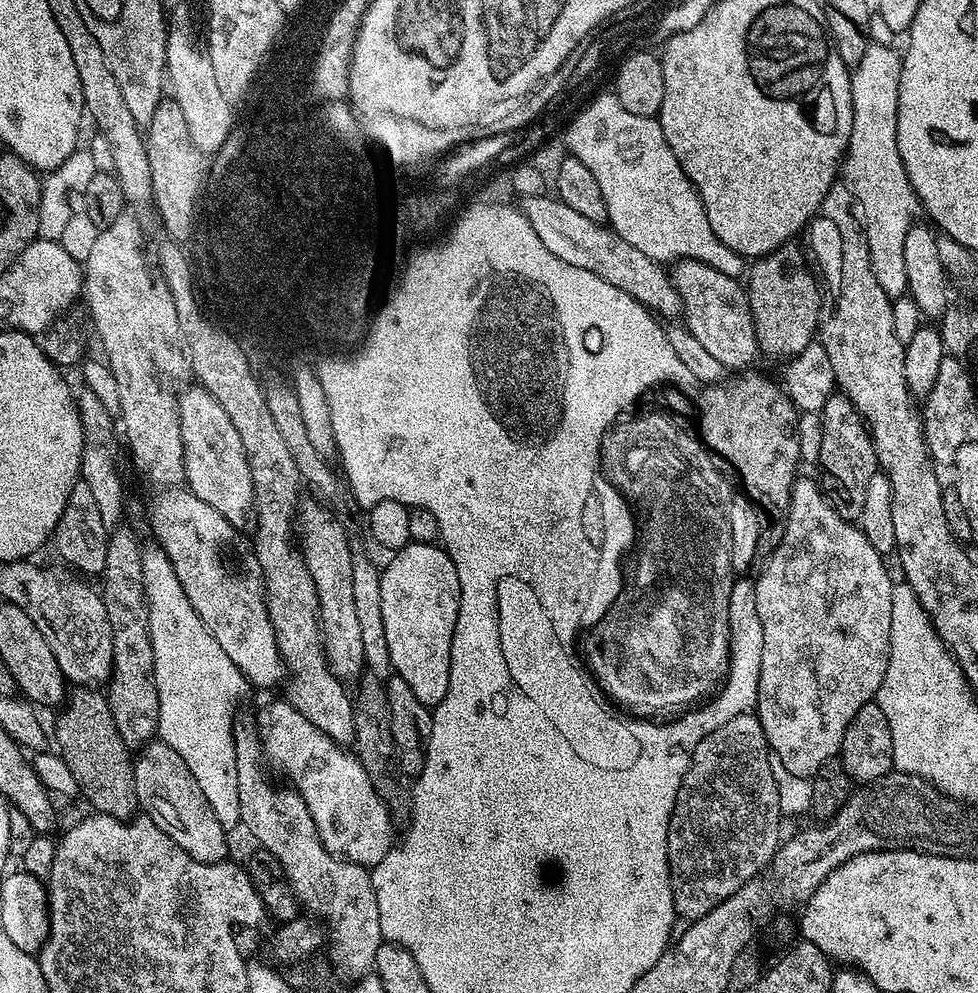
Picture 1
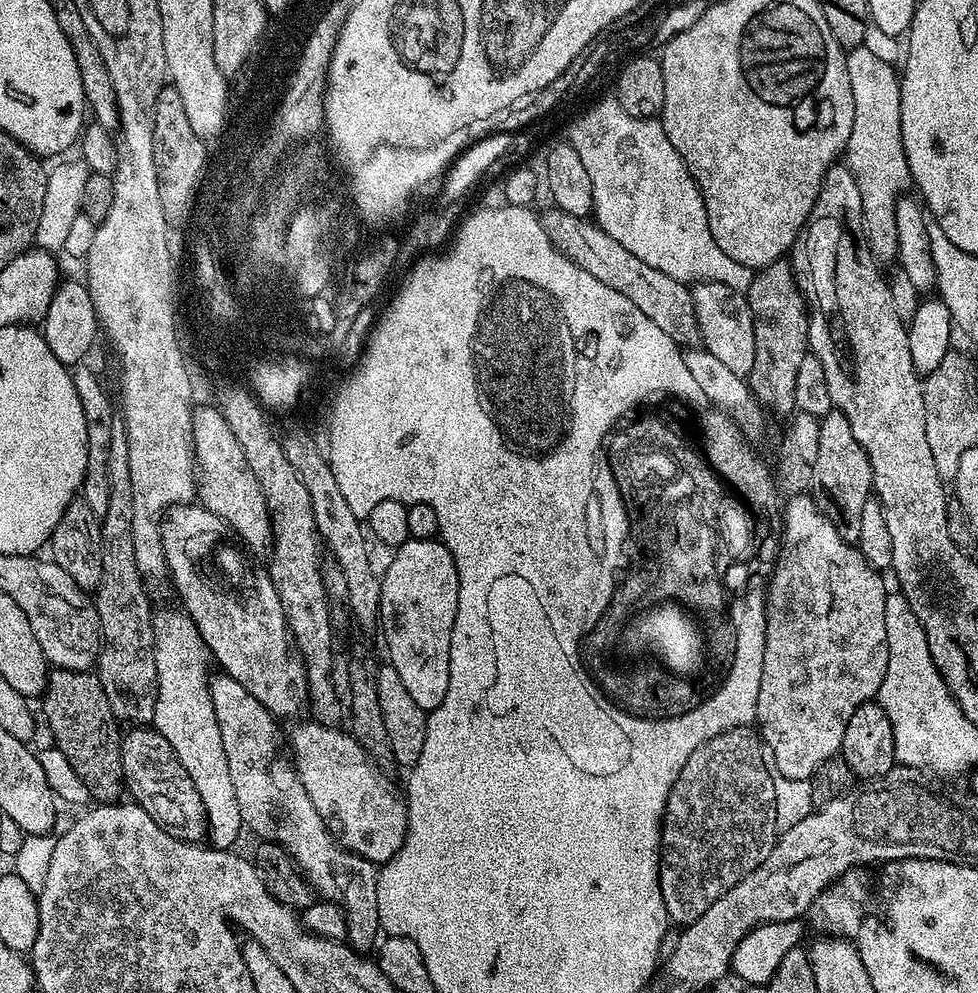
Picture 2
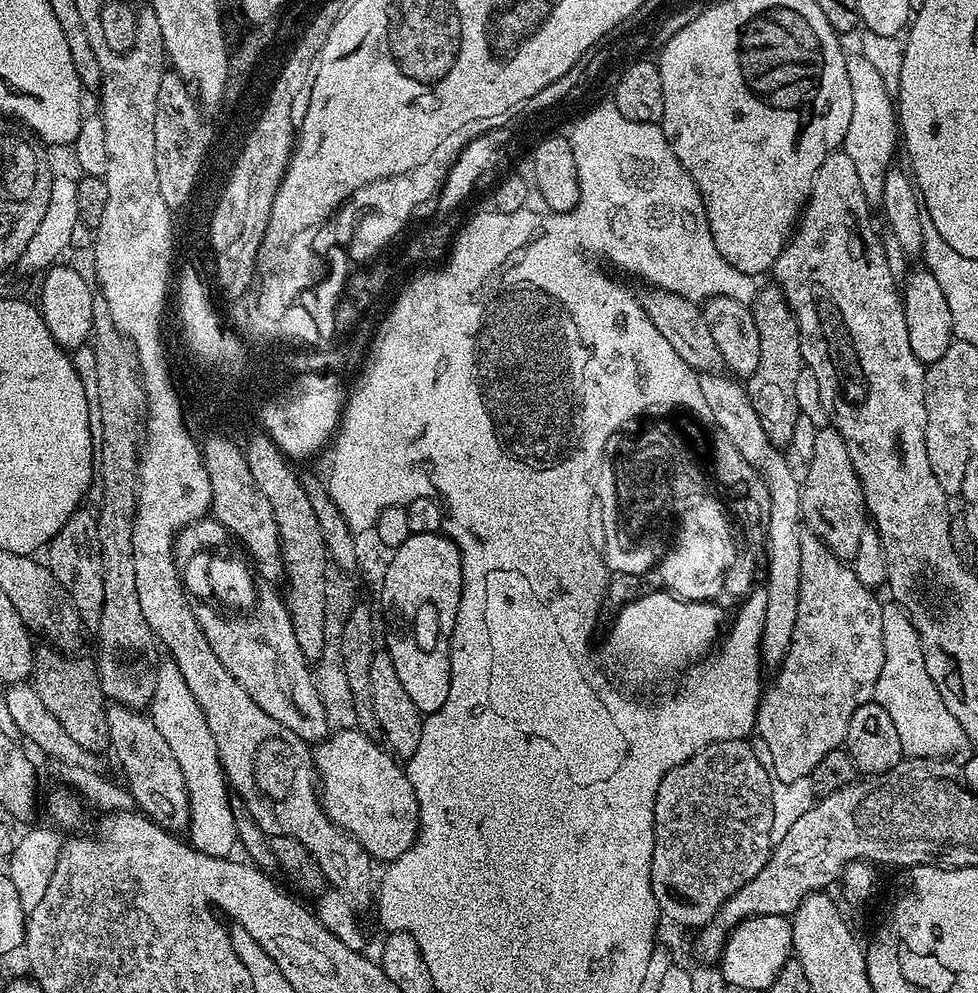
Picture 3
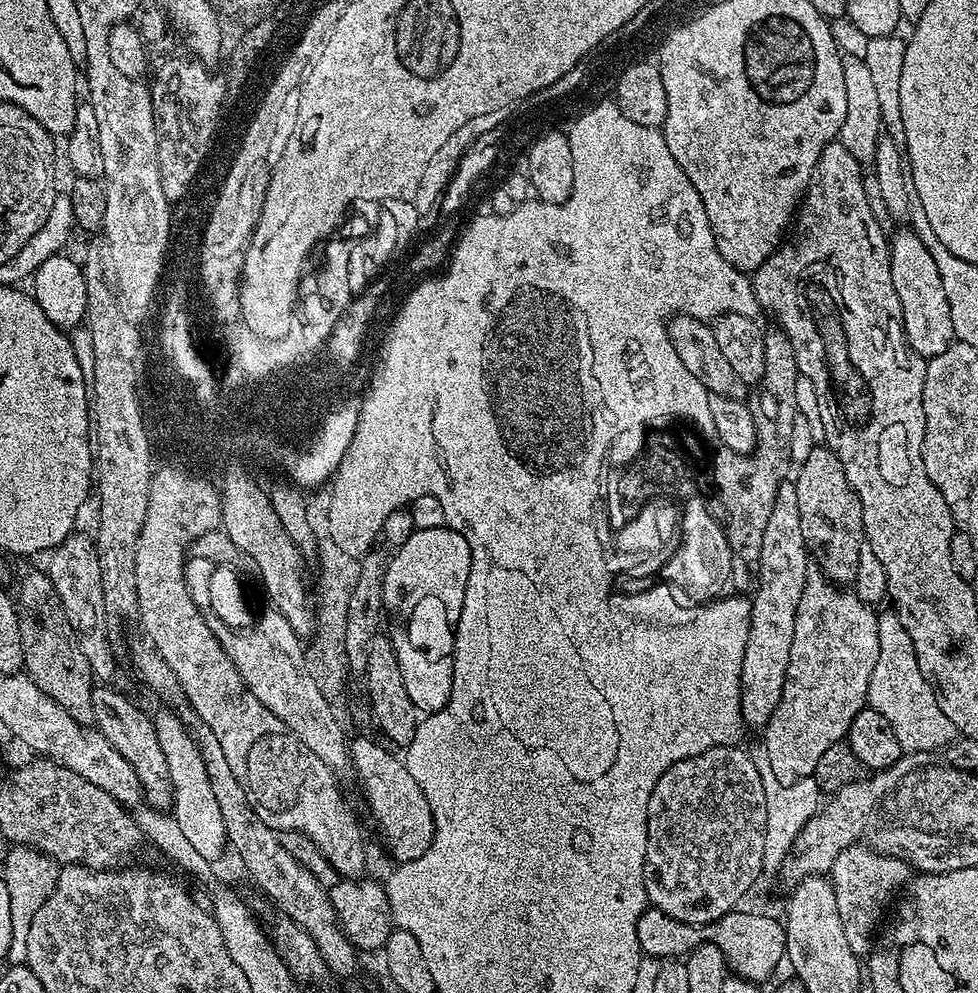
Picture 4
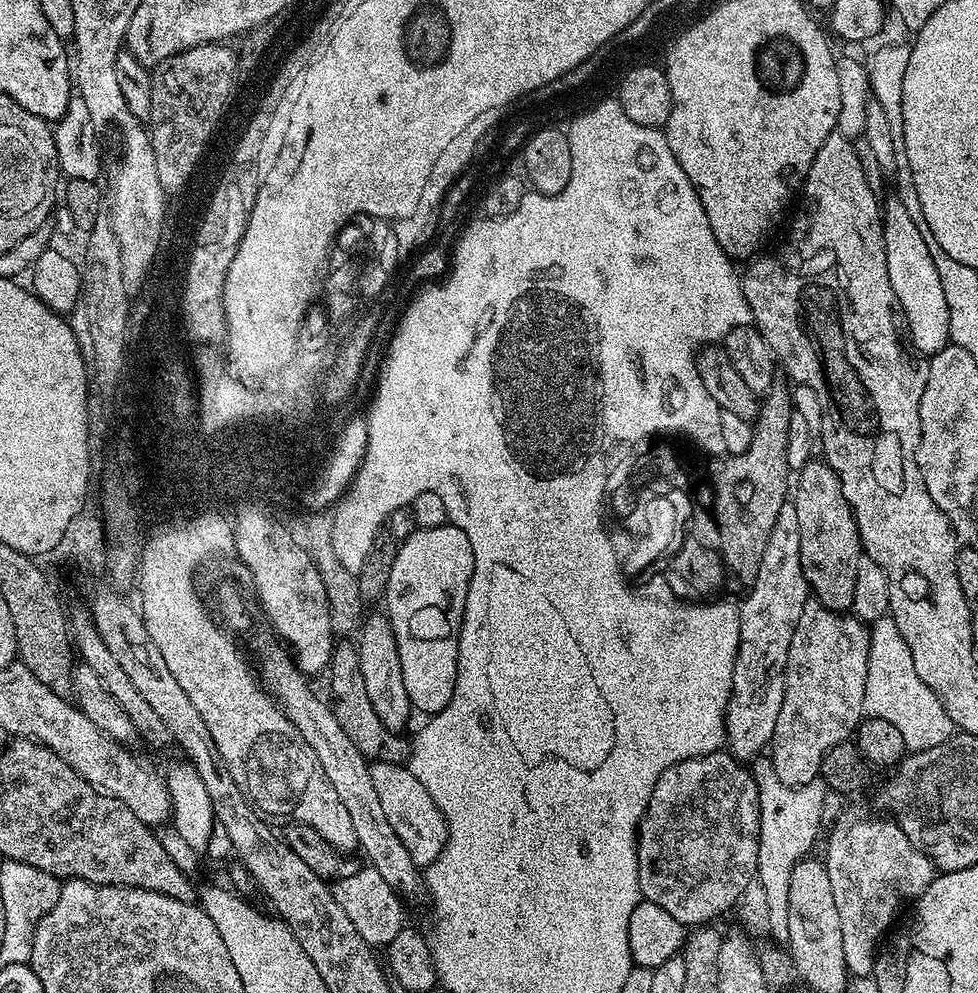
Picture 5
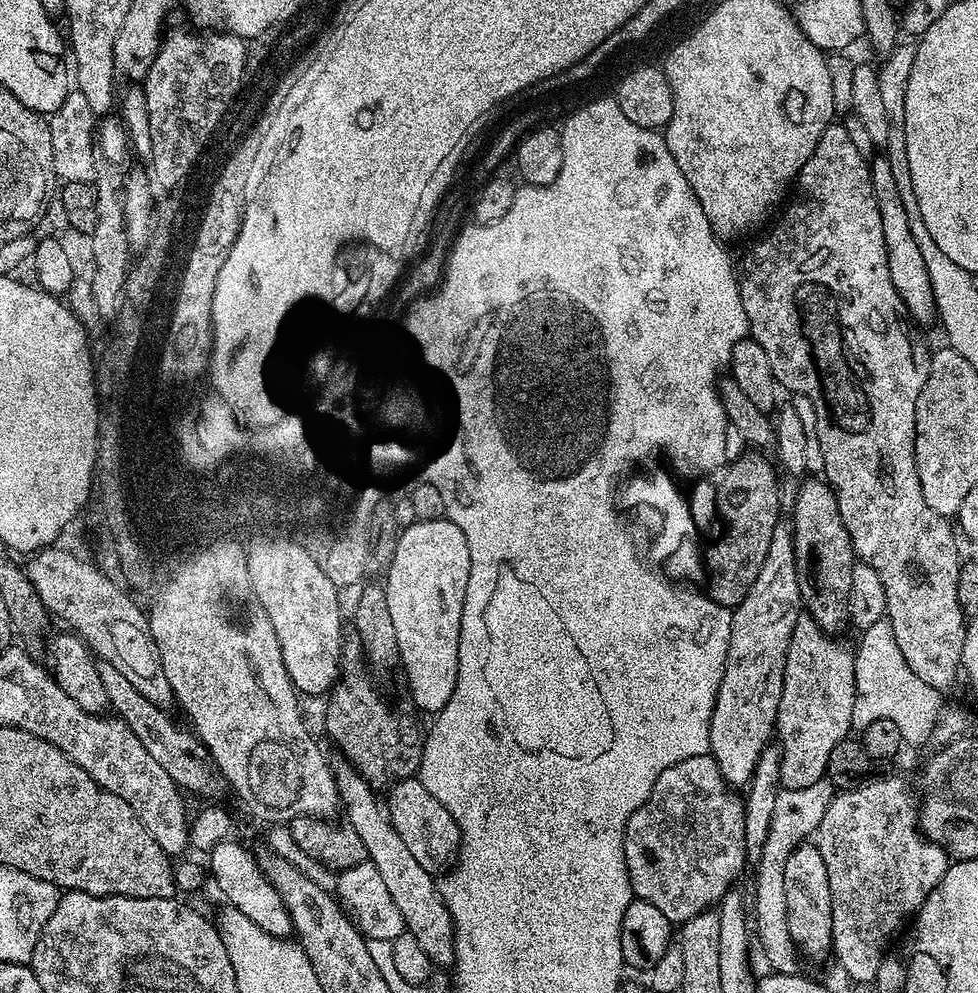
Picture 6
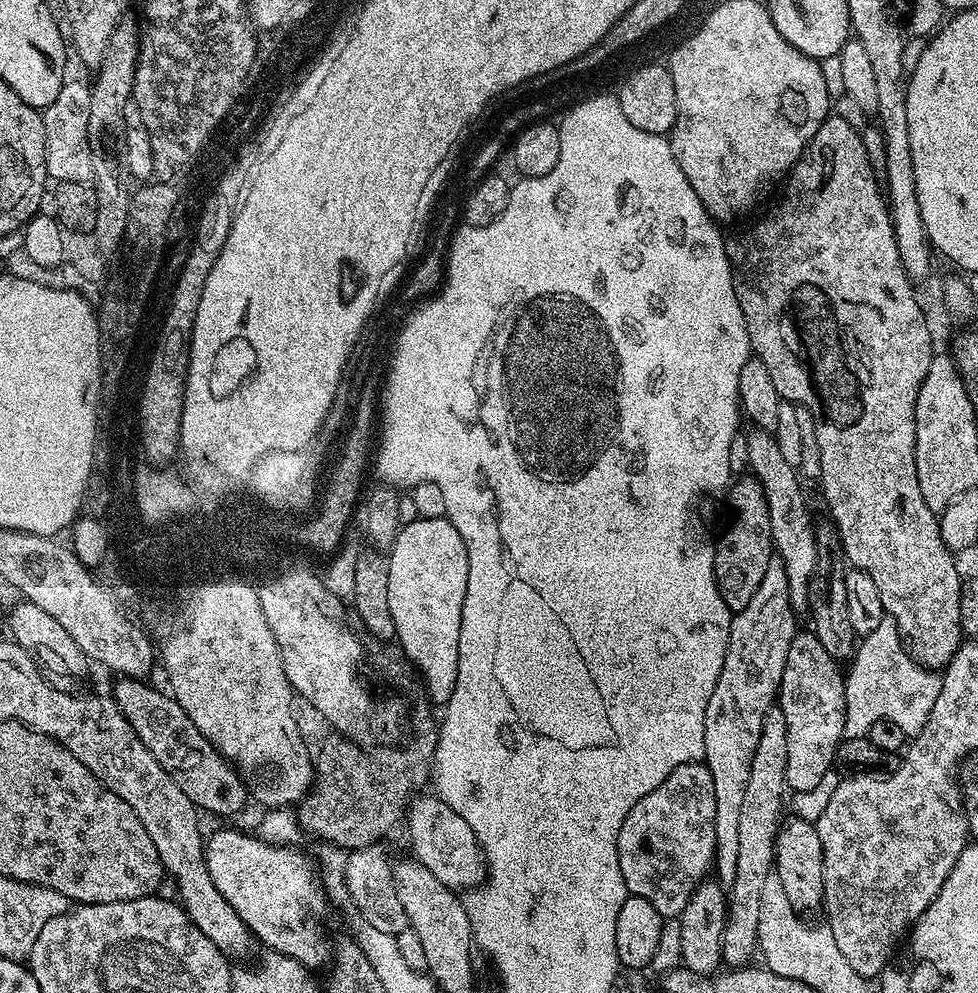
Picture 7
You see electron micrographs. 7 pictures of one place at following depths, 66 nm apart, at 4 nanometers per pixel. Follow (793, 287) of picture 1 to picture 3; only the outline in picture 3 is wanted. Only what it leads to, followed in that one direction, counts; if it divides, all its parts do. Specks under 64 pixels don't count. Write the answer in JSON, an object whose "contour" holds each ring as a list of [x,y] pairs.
{"contour":[[[775,286],[761,287],[750,307],[754,326],[758,326],[758,370],[747,377],[748,396],[761,419],[766,438],[773,447],[783,449],[793,437],[795,422],[800,416],[794,391],[798,374],[804,369],[798,322],[782,290]]]}

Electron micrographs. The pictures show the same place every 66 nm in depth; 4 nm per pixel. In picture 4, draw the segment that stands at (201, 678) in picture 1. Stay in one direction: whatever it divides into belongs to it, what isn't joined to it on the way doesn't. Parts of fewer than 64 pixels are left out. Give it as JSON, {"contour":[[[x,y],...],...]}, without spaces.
{"contour":[[[172,710],[163,711],[155,713],[154,719],[158,746],[162,746],[162,754],[166,754],[166,764],[170,766],[174,815],[184,837],[191,841],[198,853],[202,854],[203,858],[216,862],[224,848],[226,852],[229,842],[218,801],[214,798],[214,789],[210,786],[210,777],[206,774],[206,766],[202,762],[202,754],[179,715]]]}

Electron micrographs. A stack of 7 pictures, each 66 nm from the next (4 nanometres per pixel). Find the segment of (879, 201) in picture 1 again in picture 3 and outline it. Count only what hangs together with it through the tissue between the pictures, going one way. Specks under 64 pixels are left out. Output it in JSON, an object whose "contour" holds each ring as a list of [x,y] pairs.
{"contour":[[[849,55],[846,59],[846,75],[850,77],[850,94],[854,94],[854,114],[850,114],[850,130],[846,130],[846,138],[842,151],[854,158],[854,167],[858,169],[858,182],[862,182],[862,190],[869,201],[876,202],[883,194],[883,183],[887,172],[893,167],[892,159],[898,152],[898,108],[894,96],[899,87],[902,72],[902,55],[872,56],[867,60],[864,56]]]}

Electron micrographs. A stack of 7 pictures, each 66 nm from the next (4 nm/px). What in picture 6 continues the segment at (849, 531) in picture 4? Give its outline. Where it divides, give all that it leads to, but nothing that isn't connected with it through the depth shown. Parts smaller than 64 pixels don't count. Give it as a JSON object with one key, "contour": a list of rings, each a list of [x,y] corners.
{"contour":[[[808,478],[796,492],[796,502],[791,529],[794,531],[794,554],[798,570],[798,590],[806,605],[807,615],[818,622],[827,636],[839,637],[840,632],[850,628],[850,582],[854,566],[858,563],[856,551],[852,549],[850,534],[842,514],[838,514],[838,498],[828,481],[823,478]]]}

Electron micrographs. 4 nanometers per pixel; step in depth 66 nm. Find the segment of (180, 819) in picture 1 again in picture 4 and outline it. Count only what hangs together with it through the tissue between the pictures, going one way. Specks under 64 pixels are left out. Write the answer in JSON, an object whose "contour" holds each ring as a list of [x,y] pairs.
{"contour":[[[96,686],[92,690],[94,702],[95,727],[134,766],[134,774],[138,774],[140,791],[145,803],[158,811],[168,812],[173,807],[172,782],[170,766],[166,764],[166,754],[162,754],[162,746],[158,746],[156,722],[151,715],[147,716],[138,705],[132,704],[128,696],[115,692],[112,686]]]}

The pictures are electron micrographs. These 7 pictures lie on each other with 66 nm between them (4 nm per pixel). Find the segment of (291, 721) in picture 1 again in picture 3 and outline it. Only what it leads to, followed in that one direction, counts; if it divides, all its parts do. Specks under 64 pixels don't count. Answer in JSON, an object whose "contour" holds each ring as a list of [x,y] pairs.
{"contour":[[[356,728],[333,731],[315,745],[314,759],[322,781],[320,802],[324,812],[343,832],[350,833],[373,861],[387,862],[406,854],[416,841],[420,807],[401,761],[372,740],[369,733]]]}

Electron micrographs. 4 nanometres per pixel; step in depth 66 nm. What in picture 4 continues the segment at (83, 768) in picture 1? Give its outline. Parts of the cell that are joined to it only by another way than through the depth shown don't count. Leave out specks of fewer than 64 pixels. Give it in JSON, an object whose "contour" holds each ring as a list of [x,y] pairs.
{"contour":[[[20,562],[14,568],[14,576],[16,572],[16,592],[14,588],[14,603],[16,606],[16,613],[18,614],[18,630],[20,631],[20,637],[22,638],[22,658],[24,659],[23,671],[29,678],[34,682],[34,686],[38,686],[38,690],[42,690],[42,694],[47,694],[48,697],[54,698],[54,702],[58,702],[58,706],[62,706],[62,710],[66,710],[66,714],[70,714],[70,718],[74,718],[77,722],[82,725],[88,726],[95,721],[94,716],[94,702],[92,701],[92,690],[94,687],[94,677],[90,670],[90,662],[86,662],[86,654],[82,654],[82,650],[78,650],[76,640],[72,636],[72,627],[68,625],[68,619],[66,614],[62,610],[60,605],[60,599],[56,596],[54,586],[50,582],[47,571],[43,567],[35,568],[35,563],[32,562]]]}

